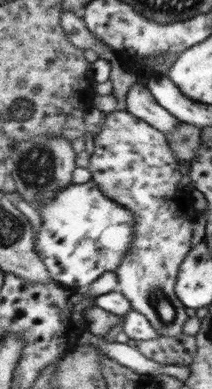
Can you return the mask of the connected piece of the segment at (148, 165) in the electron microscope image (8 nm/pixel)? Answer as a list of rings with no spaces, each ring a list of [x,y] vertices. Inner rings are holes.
[[[120,108],[116,109],[114,112],[108,113],[101,130],[97,133],[94,139],[94,153],[90,156],[90,163],[88,165],[88,170],[90,170],[92,181],[96,182],[100,186],[100,190],[104,192],[104,195],[116,202],[122,204],[126,208],[130,208],[134,212],[134,218],[136,218],[136,225],[134,225],[134,233],[132,233],[132,245],[128,249],[128,253],[122,257],[122,263],[118,265],[116,269],[116,276],[118,276],[118,290],[122,292],[122,295],[128,299],[131,305],[131,309],[138,311],[145,315],[153,325],[154,329],[158,331],[158,335],[164,337],[172,337],[174,339],[179,339],[179,335],[183,334],[183,327],[186,320],[189,318],[186,313],[186,306],[178,299],[175,292],[175,281],[177,277],[178,270],[180,269],[183,259],[186,254],[191,250],[191,238],[192,238],[192,220],[186,216],[186,209],[184,207],[184,201],[192,199],[188,197],[188,193],[184,192],[184,189],[178,189],[177,185],[182,177],[180,171],[180,163],[174,157],[169,144],[167,143],[167,137],[164,133],[160,133],[158,129],[154,129],[152,125],[148,125],[145,121],[138,119],[135,115],[132,115],[127,110],[122,110]]]

